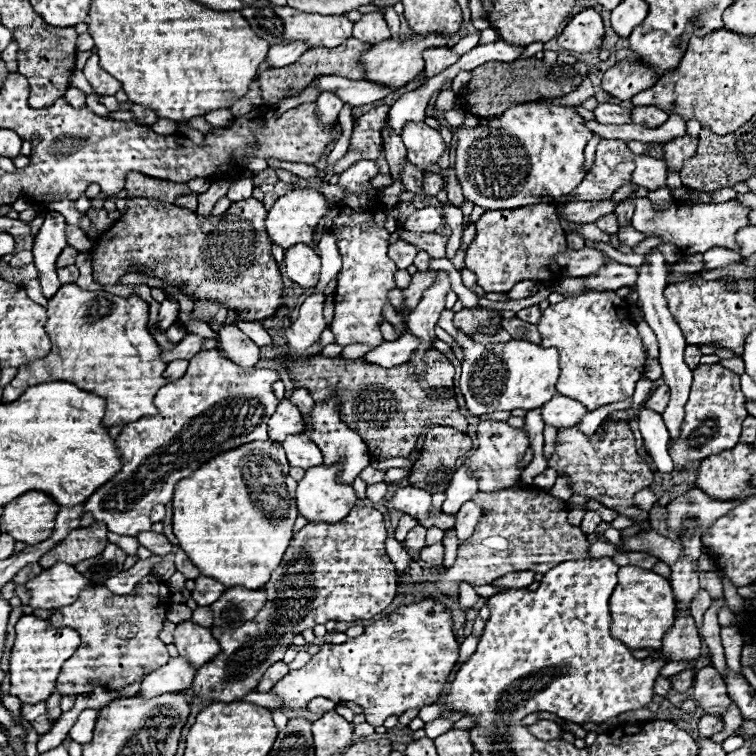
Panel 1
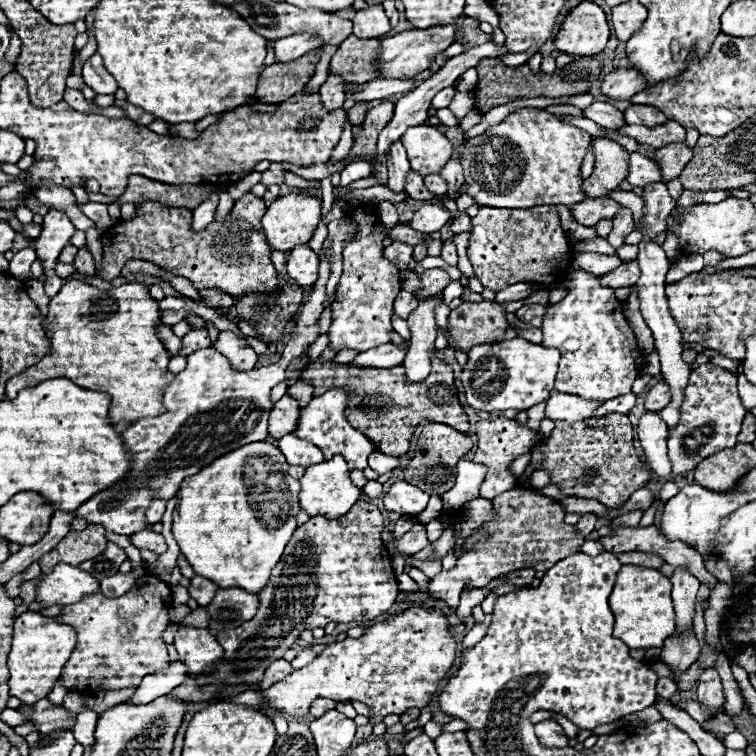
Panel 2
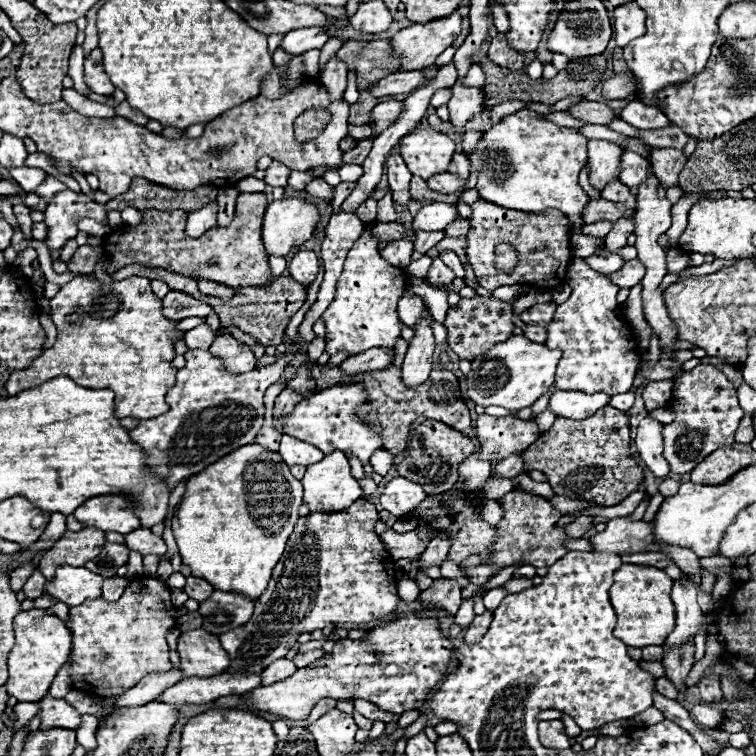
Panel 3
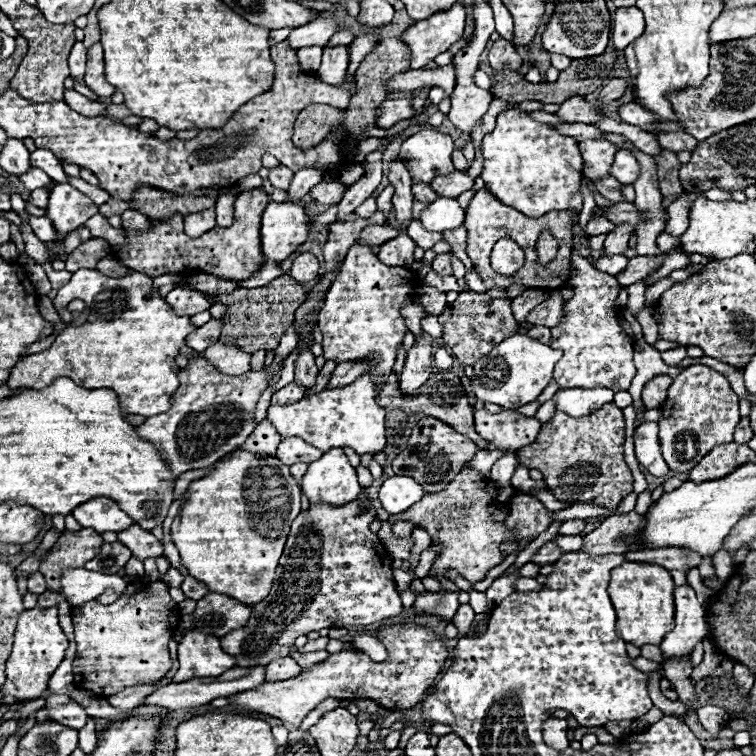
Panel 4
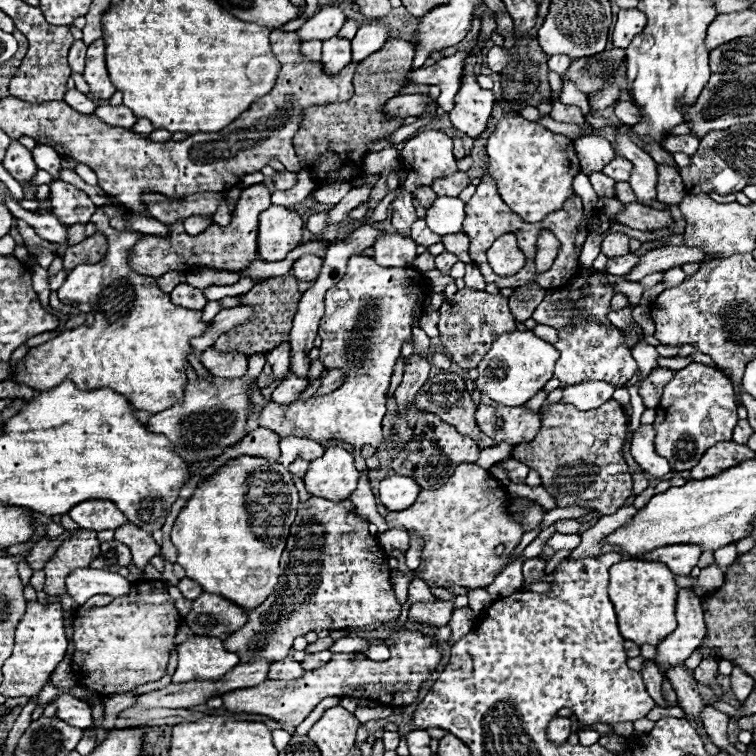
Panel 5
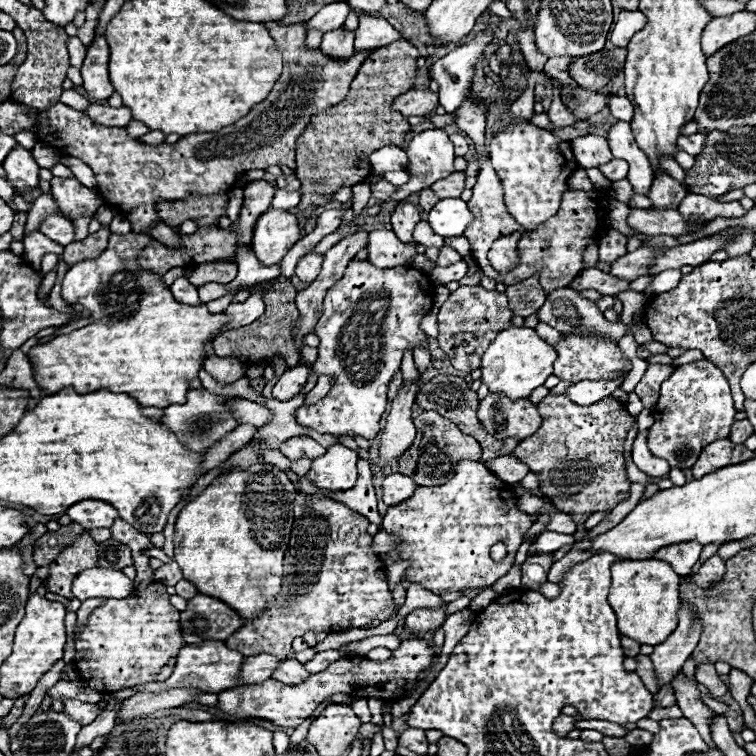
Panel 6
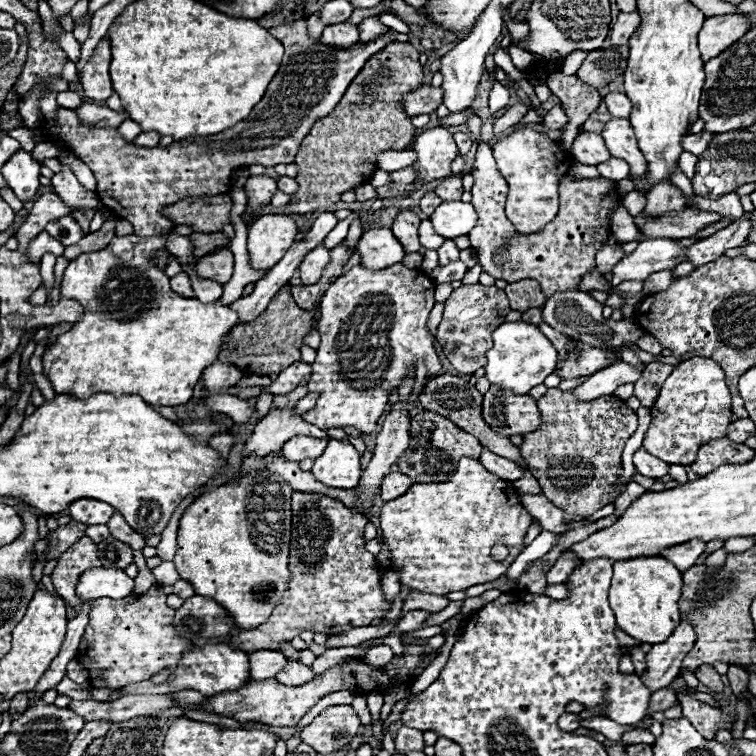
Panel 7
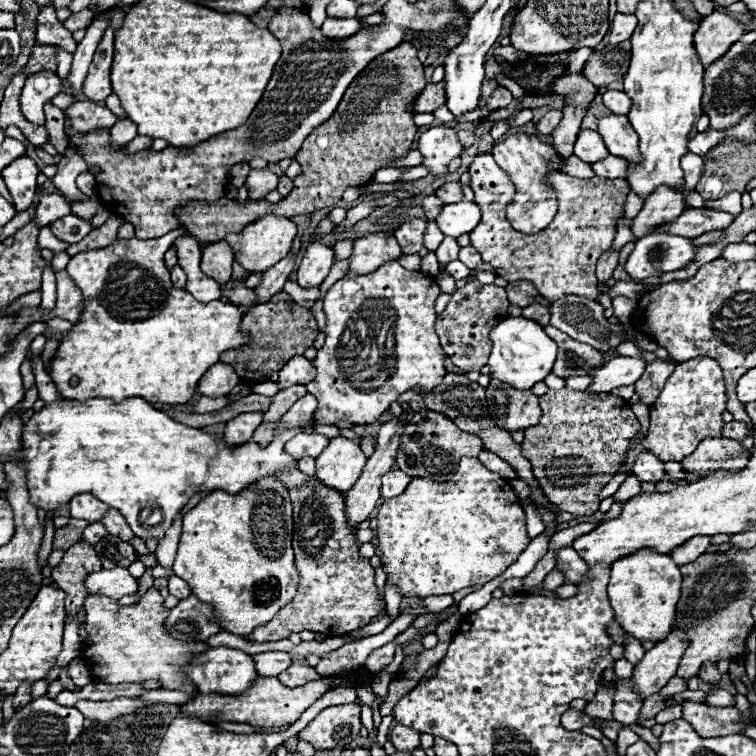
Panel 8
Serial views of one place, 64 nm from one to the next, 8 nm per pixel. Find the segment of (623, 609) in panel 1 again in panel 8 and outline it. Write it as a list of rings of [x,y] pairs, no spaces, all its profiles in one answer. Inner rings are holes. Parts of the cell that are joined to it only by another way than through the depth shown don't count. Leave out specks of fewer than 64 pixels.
[[[644,548],[634,556],[624,556],[612,564],[608,598],[614,608],[618,624],[638,640],[662,642],[674,626],[676,604],[680,600],[680,568],[668,554]]]

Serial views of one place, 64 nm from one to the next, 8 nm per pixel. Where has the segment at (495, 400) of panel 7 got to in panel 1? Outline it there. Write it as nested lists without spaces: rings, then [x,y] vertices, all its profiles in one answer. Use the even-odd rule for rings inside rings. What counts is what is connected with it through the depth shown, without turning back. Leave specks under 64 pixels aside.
[[[480,422],[476,426],[478,434],[478,450],[464,464],[478,470],[478,488],[480,492],[498,492],[502,488],[510,488],[520,478],[518,462],[530,446],[528,434],[522,428],[512,428],[506,422]]]

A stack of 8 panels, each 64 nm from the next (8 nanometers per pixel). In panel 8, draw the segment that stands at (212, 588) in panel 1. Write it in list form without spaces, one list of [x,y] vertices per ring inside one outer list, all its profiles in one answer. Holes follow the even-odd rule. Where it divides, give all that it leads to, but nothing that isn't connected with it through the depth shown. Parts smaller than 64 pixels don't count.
[[[170,576],[170,580],[168,580],[168,592],[170,592],[170,596],[176,596],[178,600],[188,598],[192,594],[190,586],[182,578],[178,578],[178,576]]]

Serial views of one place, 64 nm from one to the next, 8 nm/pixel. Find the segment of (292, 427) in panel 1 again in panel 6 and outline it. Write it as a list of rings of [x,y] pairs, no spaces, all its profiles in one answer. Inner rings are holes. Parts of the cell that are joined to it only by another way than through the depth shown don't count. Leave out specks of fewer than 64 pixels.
[[[298,364],[294,368],[288,368],[280,376],[280,380],[274,384],[272,396],[276,400],[290,400],[290,398],[294,398],[302,390],[302,386],[306,384],[308,374],[310,374],[310,368],[308,366],[302,366],[302,364]]]

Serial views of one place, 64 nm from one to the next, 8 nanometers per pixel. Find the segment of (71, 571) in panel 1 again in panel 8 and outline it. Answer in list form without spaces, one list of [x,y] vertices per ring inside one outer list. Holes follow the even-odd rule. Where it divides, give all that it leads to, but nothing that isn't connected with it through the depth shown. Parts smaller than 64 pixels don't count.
[[[112,568],[112,570],[98,570],[86,578],[86,590],[90,594],[100,594],[108,598],[122,598],[132,596],[138,592],[138,580],[130,576],[128,568]]]

